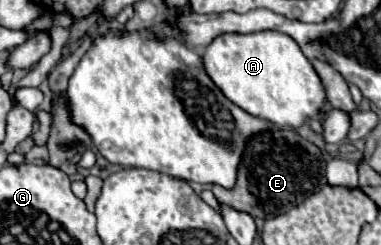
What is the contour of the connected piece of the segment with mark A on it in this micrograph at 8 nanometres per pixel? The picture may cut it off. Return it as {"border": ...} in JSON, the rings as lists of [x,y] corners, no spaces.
{"border":[[[281,32],[221,34],[205,48],[203,66],[207,76],[233,104],[279,128],[299,128],[325,102],[321,80],[311,62],[303,56],[297,42]]]}

